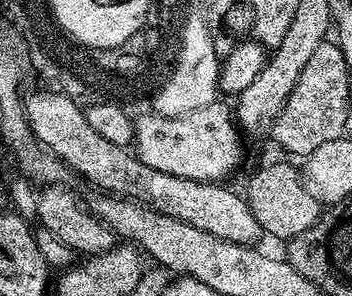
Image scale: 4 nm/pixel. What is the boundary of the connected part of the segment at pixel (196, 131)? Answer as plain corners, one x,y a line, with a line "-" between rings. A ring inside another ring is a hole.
218,100
207,104
207,108
195,108
187,116
163,116
156,114
149,119
138,113
133,124
132,149
147,168
167,172
167,176
183,176
187,180
221,182
228,174
237,170
241,162
241,138
235,114

